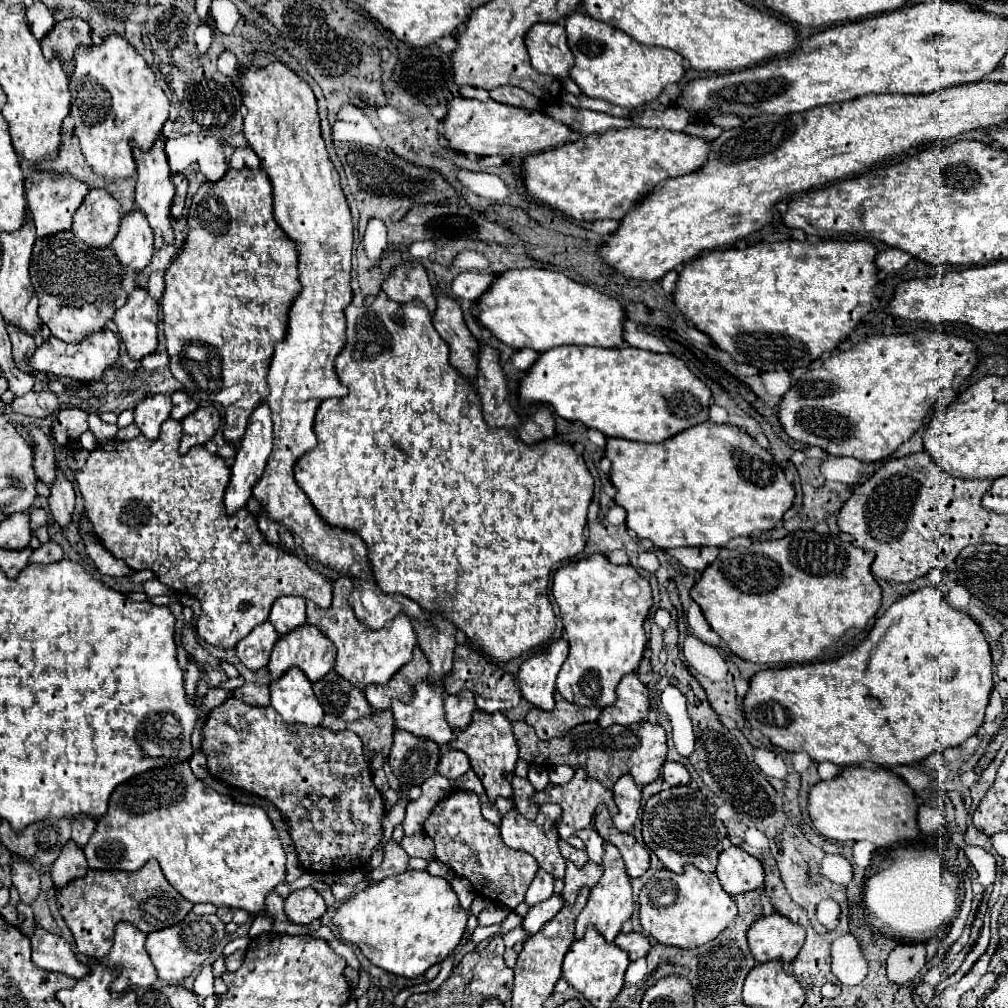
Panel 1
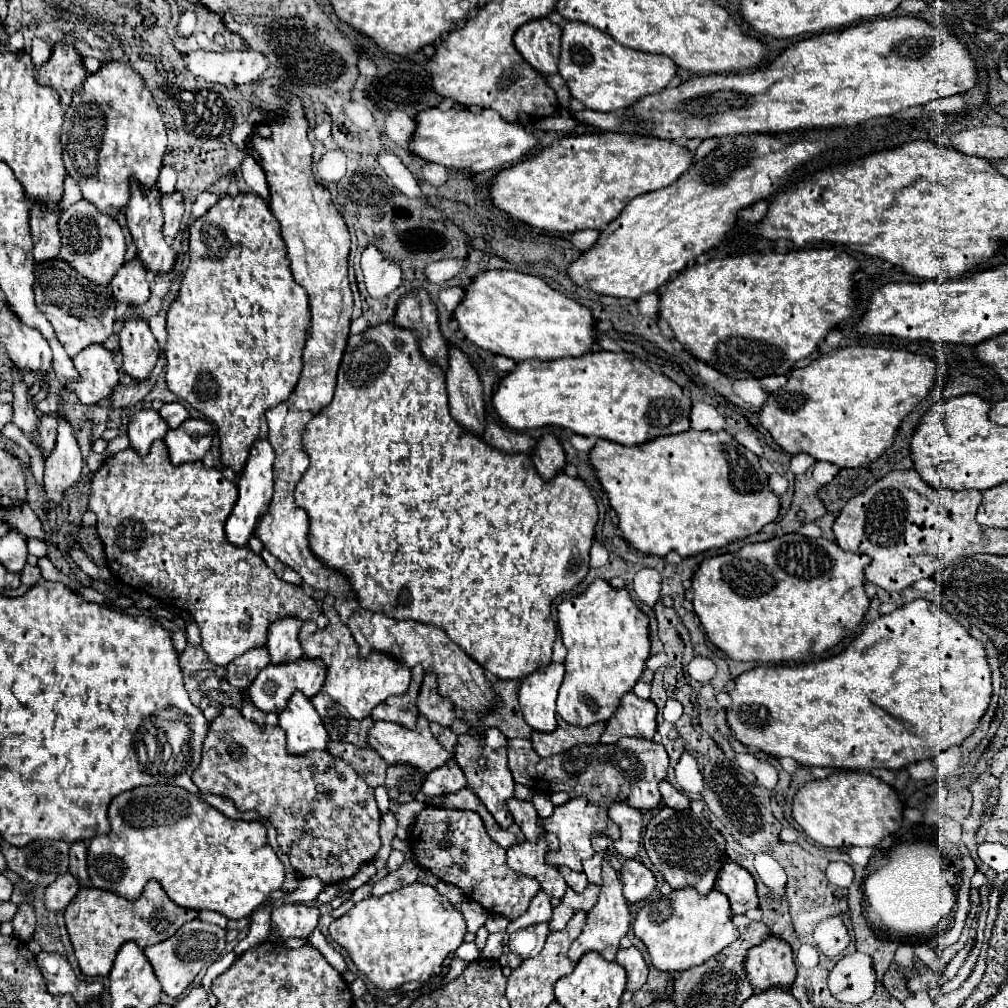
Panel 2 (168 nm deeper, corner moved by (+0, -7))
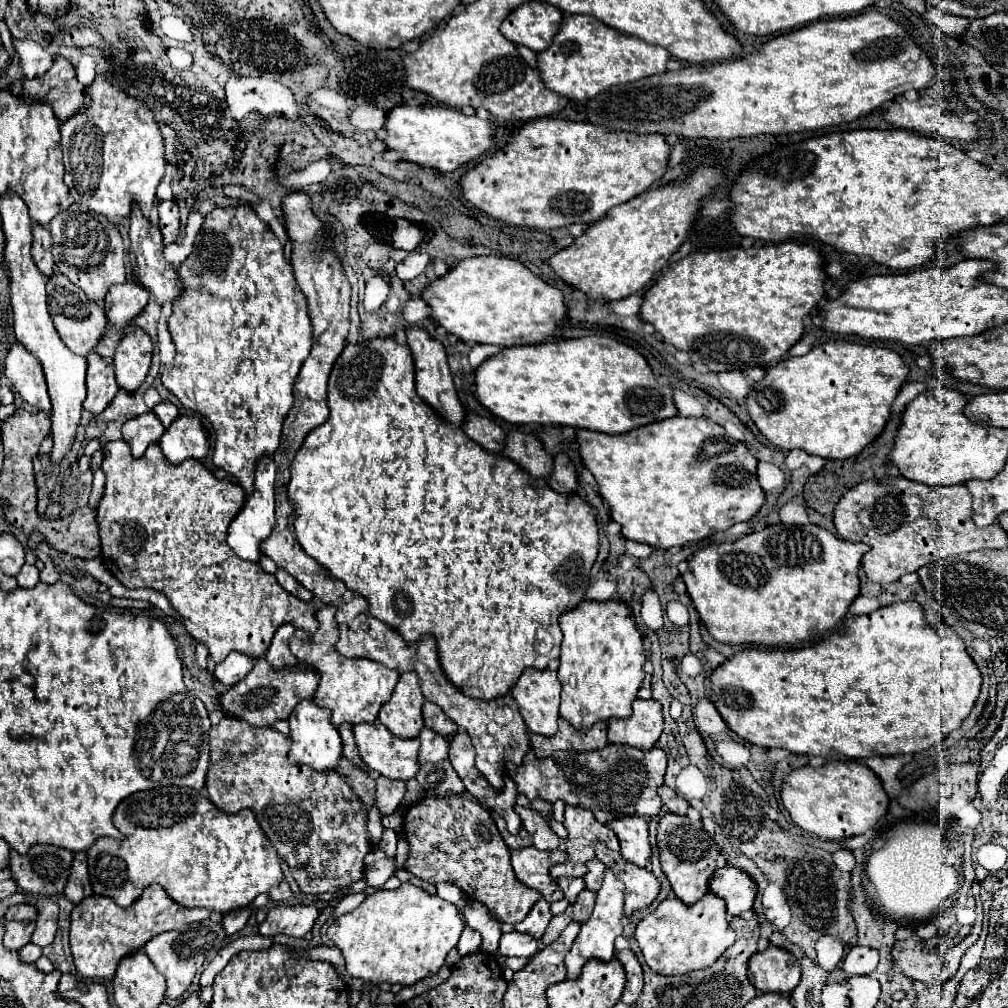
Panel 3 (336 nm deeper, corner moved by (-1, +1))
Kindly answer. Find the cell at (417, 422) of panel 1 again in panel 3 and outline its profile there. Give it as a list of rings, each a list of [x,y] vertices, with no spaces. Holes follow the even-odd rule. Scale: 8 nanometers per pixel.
[[[375,337],[361,343],[347,343],[333,365],[327,403],[331,411],[327,423],[315,427],[305,437],[291,465],[289,499],[297,509],[295,535],[305,553],[319,561],[321,567],[325,567],[335,579],[343,581],[347,589],[363,595],[369,601],[371,615],[397,629],[405,637],[405,641],[417,641],[425,633],[435,635],[445,675],[469,697],[491,699],[505,695],[527,667],[545,669],[551,659],[559,657],[563,637],[559,629],[559,615],[567,611],[569,605],[575,607],[583,601],[589,573],[599,553],[599,529],[589,501],[579,493],[567,495],[553,491],[545,485],[545,479],[535,479],[515,461],[511,463],[503,455],[493,455],[485,451],[479,443],[471,441],[461,427],[439,417],[437,411],[431,409],[431,405],[427,405],[427,401],[417,395],[411,349],[409,345],[397,343],[395,337]]]

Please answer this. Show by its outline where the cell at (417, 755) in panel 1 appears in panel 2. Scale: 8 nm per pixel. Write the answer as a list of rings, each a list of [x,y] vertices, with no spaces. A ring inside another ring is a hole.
[[[392,765],[386,773],[386,791],[390,801],[394,803],[410,803],[422,787],[422,773],[414,773],[414,769],[402,769],[402,765]]]

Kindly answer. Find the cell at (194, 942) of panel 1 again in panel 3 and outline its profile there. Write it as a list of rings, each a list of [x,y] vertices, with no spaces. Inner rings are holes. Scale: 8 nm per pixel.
[[[205,919],[199,923],[187,925],[187,929],[183,929],[183,931],[161,933],[161,935],[153,937],[143,949],[149,955],[149,959],[153,961],[155,969],[167,979],[167,997],[179,999],[189,989],[195,973],[205,963],[205,959],[223,947],[223,941],[225,941],[223,925],[215,923],[211,919]]]

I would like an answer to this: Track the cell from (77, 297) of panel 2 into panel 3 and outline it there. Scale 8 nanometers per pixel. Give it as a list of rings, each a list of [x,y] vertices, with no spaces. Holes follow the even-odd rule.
[[[53,273],[47,279],[47,305],[49,305],[49,313],[53,317],[59,337],[75,355],[87,355],[89,351],[93,351],[97,347],[99,339],[107,331],[107,315],[103,313],[103,305],[97,301],[91,301],[63,273]]]

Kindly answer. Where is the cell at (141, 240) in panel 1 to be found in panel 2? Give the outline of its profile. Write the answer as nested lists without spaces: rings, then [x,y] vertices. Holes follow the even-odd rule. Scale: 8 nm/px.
[[[134,257],[132,261],[128,261],[114,277],[114,281],[110,283],[110,289],[114,293],[114,299],[118,303],[126,303],[130,307],[134,305],[144,305],[150,297],[150,289],[148,289],[148,281],[146,281],[146,269],[142,269],[142,265],[138,265],[138,259]]]

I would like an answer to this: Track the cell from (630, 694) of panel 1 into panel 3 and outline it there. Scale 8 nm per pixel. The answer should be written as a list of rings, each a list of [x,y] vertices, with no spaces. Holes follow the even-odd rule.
[[[635,699],[633,713],[627,719],[609,719],[609,743],[633,745],[637,749],[651,749],[663,731],[661,703],[655,699]]]

